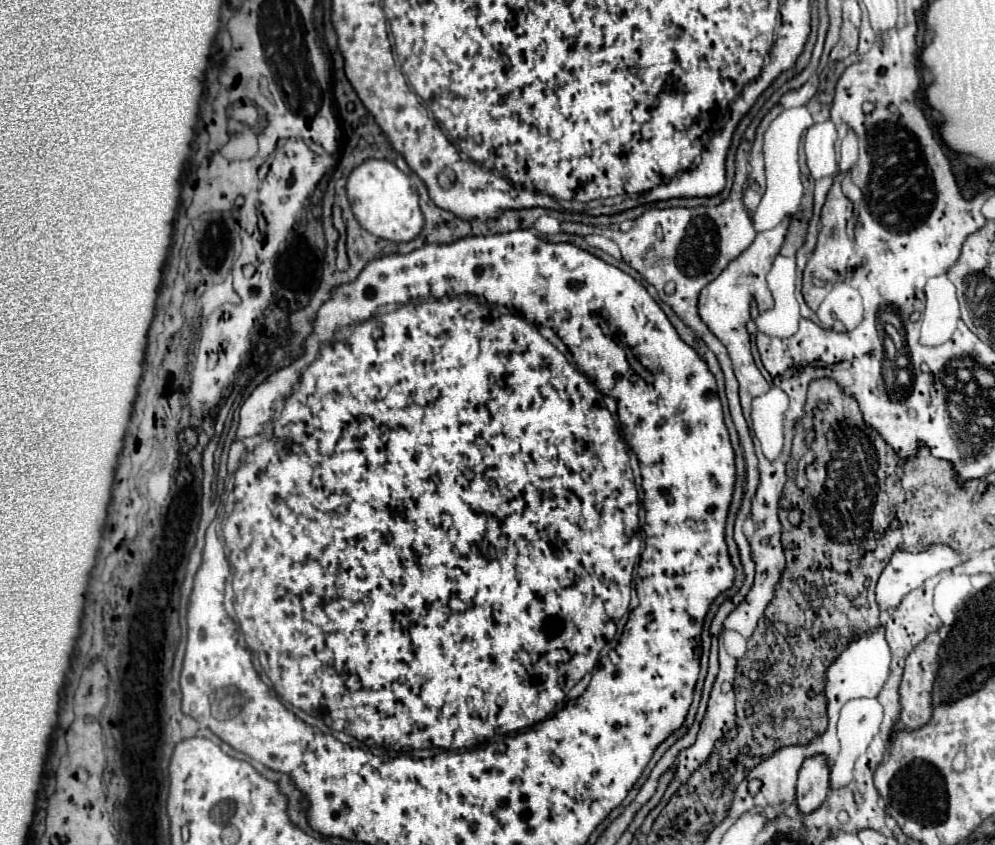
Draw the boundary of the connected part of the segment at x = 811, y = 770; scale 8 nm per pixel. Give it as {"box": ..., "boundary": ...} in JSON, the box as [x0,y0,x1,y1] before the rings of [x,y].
{"box":[796,755,830,813],"boundary":[[[822,755],[808,757],[798,773],[796,785],[796,805],[802,813],[818,809],[826,795],[830,793],[830,771],[826,769],[826,759]]]}

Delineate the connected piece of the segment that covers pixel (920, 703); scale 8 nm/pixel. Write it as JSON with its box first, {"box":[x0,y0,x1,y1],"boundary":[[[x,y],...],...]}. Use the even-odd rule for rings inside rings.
{"box":[898,633,940,731],"boundary":[[[930,633],[906,659],[906,667],[902,673],[900,681],[900,719],[898,719],[898,729],[900,731],[914,731],[930,721],[932,715],[932,685],[940,667],[938,661],[938,649],[940,649],[940,637],[938,633]]]}

